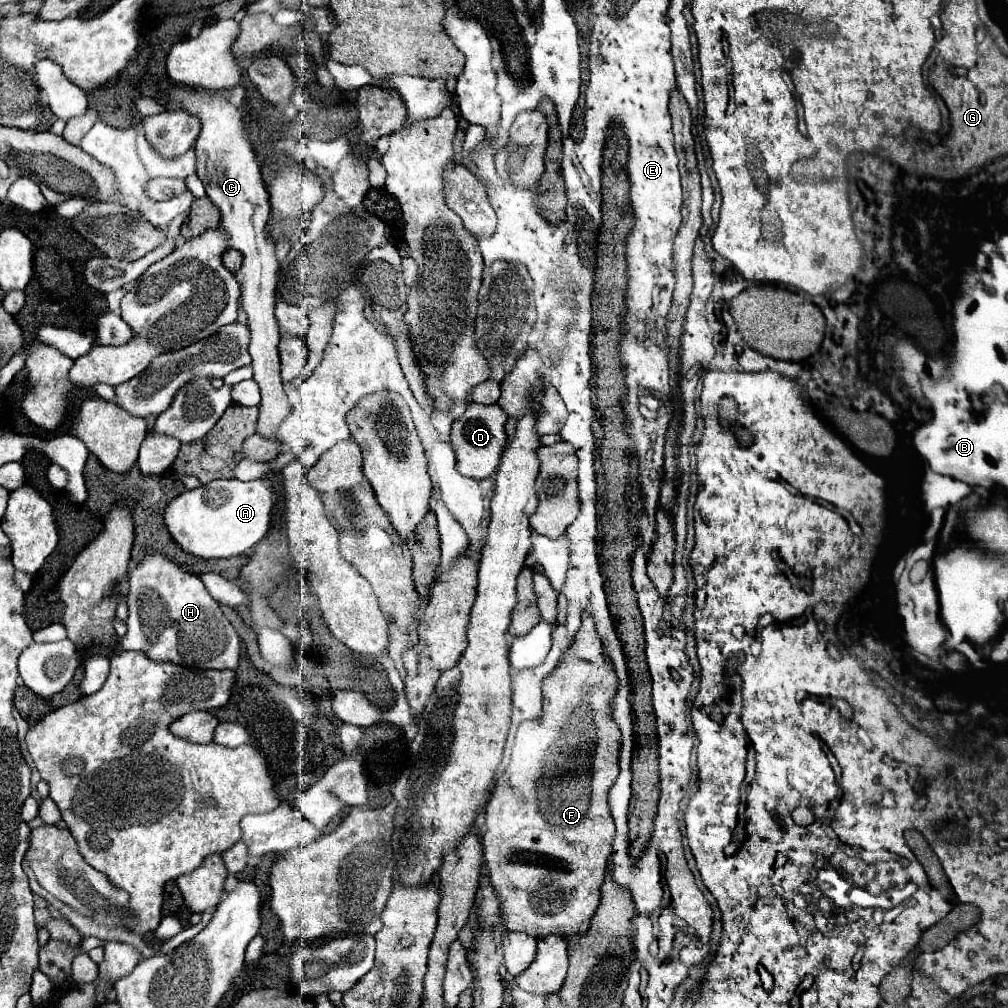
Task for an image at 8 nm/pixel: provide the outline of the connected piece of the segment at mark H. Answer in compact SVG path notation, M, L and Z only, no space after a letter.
M148 553L128 571L128 633L120 639L122 649L136 649L154 661L170 661L176 665L198 669L236 669L240 659L240 637L208 593L202 579L184 565L172 561L164 553Z

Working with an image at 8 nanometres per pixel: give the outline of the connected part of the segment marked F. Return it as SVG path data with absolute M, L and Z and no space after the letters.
M584 611L574 643L564 651L558 667L542 681L542 715L518 725L510 765L496 781L484 809L484 859L490 883L502 901L504 927L508 931L520 931L534 939L548 935L570 937L598 909L600 887L606 877L614 839L608 791L620 773L620 729L612 719L612 697L616 689L618 677L614 665L604 655L604 643L596 633L592 613Z

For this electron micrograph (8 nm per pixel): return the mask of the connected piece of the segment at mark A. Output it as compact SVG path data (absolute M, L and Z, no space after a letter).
M216 479L194 491L184 491L172 499L164 511L164 523L172 539L186 551L204 559L242 555L260 543L272 519L274 491L266 479L238 481Z

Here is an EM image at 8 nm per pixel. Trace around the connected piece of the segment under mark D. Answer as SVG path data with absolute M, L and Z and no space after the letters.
M470 403L466 413L462 417L458 417L452 423L452 431L450 431L450 439L452 439L452 447L456 451L456 469L472 479L488 479L498 463L500 463L500 455L502 449L506 447L506 425L508 417L504 415L504 411L494 403L494 405L480 405L480 403Z

